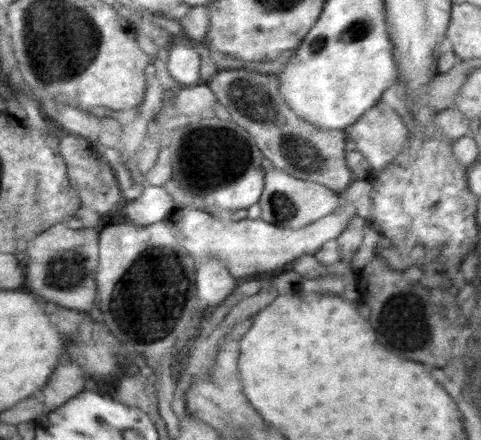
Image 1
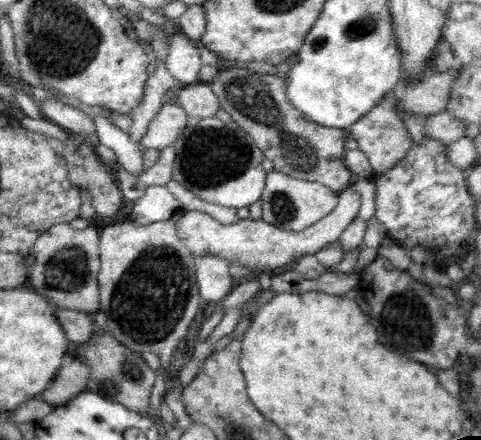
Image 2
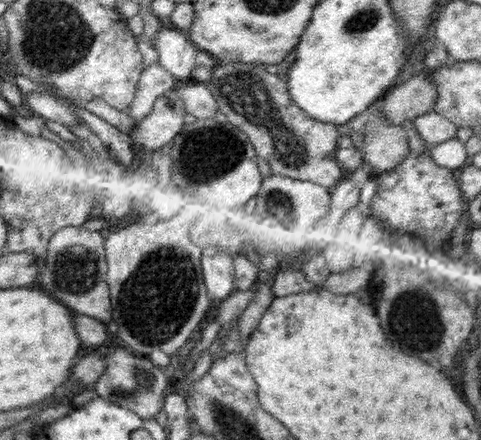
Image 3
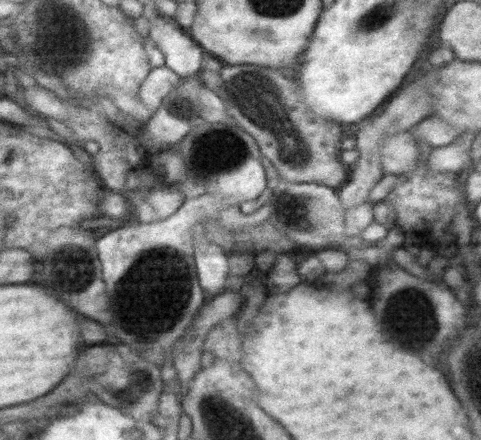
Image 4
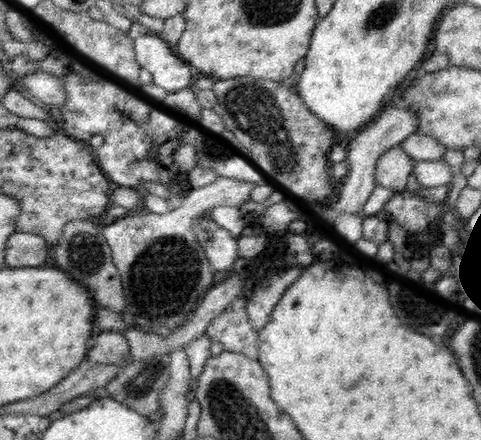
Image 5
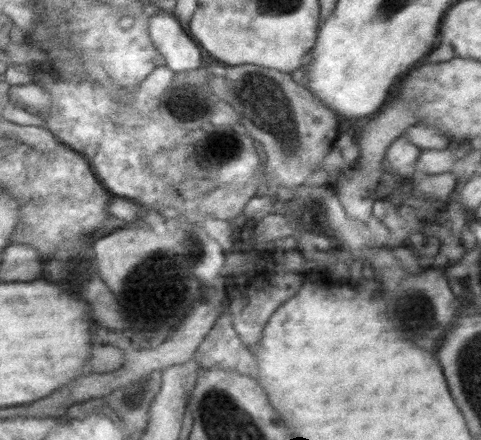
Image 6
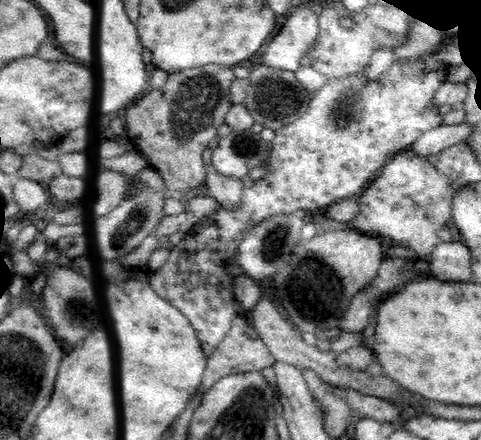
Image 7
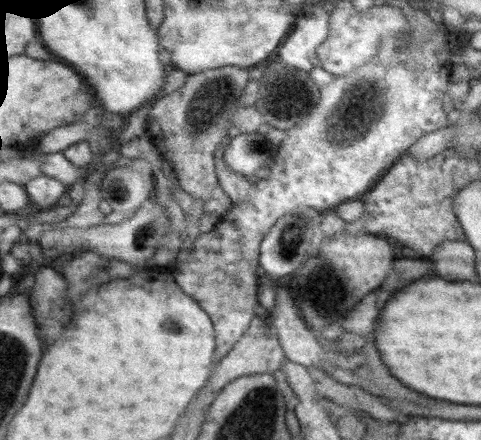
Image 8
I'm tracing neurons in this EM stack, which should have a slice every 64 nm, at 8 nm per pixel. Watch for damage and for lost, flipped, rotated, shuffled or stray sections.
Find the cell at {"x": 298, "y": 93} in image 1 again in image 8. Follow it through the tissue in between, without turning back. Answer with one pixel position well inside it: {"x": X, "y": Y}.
{"x": 89, "y": 6}

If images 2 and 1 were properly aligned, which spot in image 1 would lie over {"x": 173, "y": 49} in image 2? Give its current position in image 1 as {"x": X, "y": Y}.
{"x": 173, "y": 49}

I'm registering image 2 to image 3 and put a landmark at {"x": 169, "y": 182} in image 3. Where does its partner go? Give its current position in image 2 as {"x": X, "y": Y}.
{"x": 176, "y": 180}

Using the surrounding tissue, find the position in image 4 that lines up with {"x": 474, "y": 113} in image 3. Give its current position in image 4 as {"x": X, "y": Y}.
{"x": 480, "y": 115}

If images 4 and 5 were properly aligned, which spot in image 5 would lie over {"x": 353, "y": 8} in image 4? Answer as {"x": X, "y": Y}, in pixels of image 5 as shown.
{"x": 349, "y": 14}

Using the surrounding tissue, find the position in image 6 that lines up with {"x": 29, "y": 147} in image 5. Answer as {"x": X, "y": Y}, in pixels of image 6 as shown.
{"x": 25, "y": 153}

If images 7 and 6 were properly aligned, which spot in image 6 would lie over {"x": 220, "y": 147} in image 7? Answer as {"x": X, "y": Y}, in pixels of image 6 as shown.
{"x": 248, "y": 147}

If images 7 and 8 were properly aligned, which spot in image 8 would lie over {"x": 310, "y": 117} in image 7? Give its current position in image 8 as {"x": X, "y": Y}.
{"x": 322, "y": 117}

